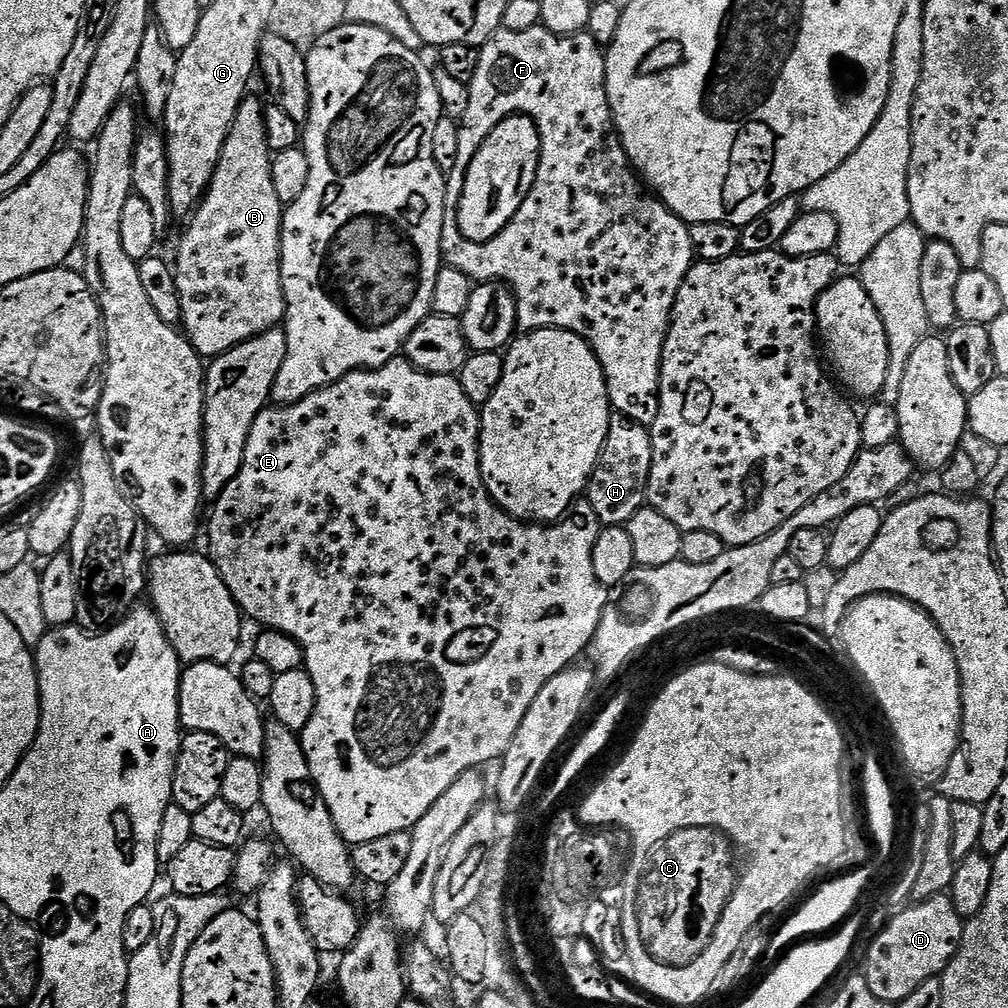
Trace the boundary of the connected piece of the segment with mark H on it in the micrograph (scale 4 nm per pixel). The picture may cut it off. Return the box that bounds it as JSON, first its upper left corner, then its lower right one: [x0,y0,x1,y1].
[586,415,652,526]

